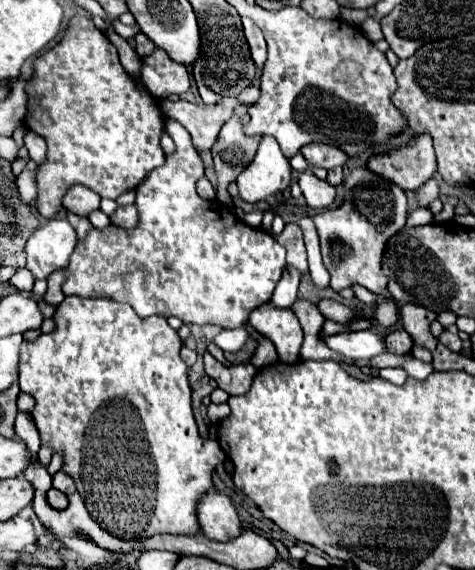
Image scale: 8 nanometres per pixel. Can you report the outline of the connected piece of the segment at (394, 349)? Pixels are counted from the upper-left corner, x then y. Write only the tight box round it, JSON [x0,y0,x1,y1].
[385,329,413,354]

